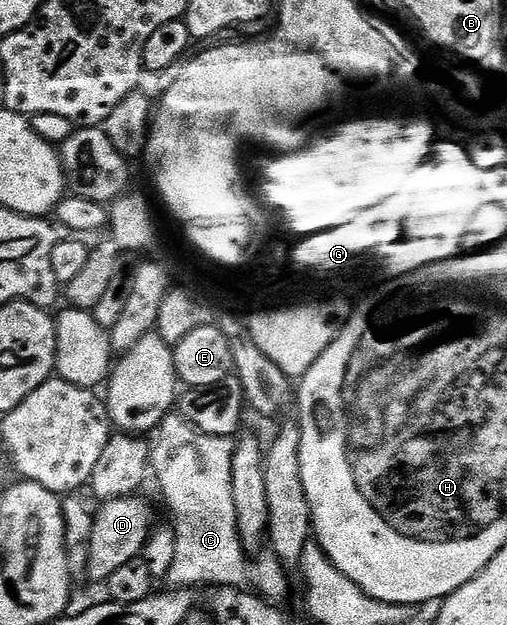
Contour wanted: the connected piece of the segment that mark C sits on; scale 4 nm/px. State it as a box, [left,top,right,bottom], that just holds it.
[150,414,287,602]

